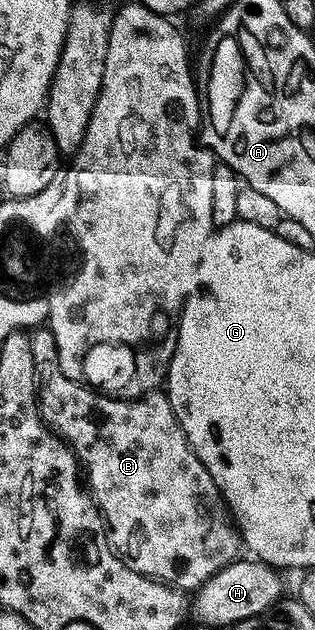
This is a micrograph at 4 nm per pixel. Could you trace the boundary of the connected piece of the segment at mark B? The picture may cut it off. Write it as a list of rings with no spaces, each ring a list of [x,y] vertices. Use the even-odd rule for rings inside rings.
[[[49,342],[47,347],[48,353],[52,354],[50,361],[35,358],[41,415],[65,442],[73,445],[89,486],[96,487],[96,506],[104,517],[115,550],[123,553],[140,575],[149,575],[185,593],[195,592],[207,579],[214,577],[214,573],[241,558],[240,529],[214,477],[188,443],[167,394],[155,391],[134,400],[102,394],[66,377],[62,372],[61,358],[55,355],[57,346]]]

